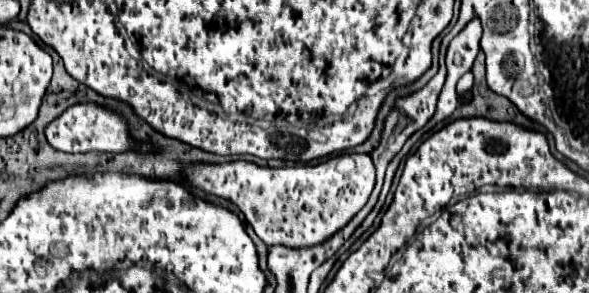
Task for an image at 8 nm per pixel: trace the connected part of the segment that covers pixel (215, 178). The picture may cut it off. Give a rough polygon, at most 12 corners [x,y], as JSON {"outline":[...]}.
{"outline":[[369,154],[315,166],[193,162],[267,246],[333,236],[375,186]]}

